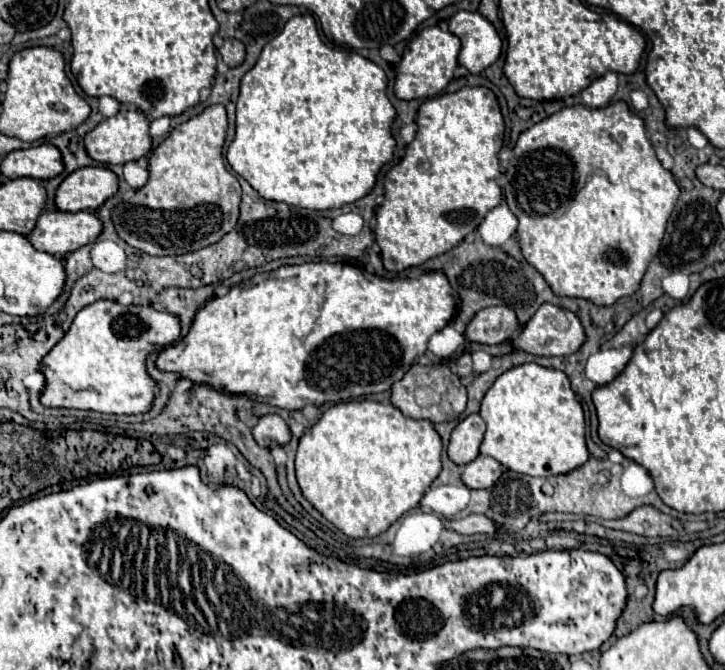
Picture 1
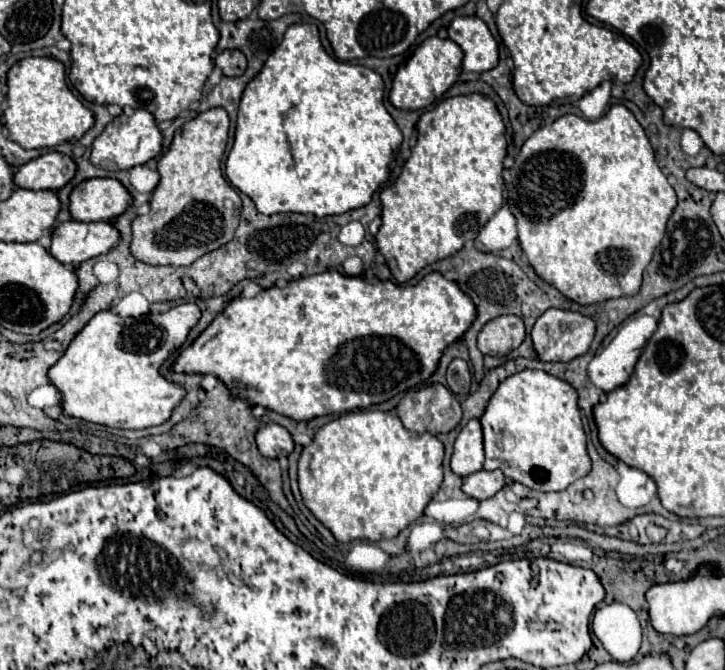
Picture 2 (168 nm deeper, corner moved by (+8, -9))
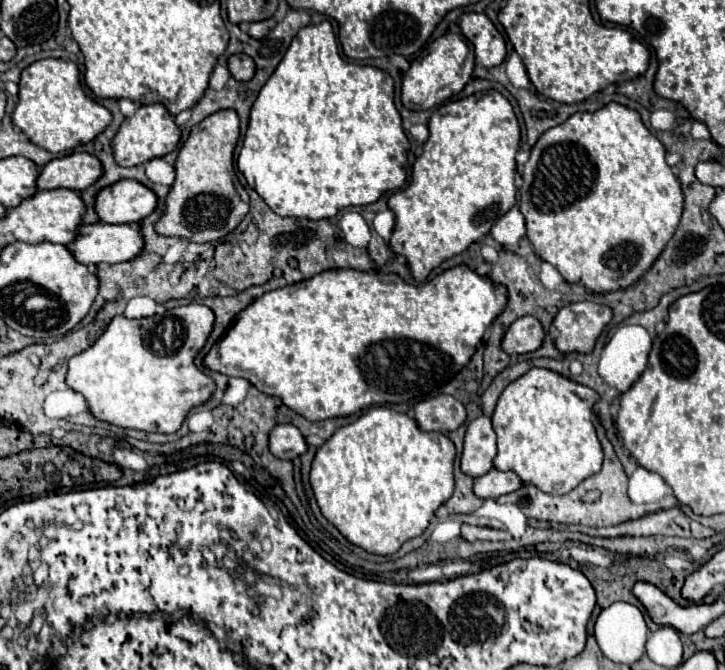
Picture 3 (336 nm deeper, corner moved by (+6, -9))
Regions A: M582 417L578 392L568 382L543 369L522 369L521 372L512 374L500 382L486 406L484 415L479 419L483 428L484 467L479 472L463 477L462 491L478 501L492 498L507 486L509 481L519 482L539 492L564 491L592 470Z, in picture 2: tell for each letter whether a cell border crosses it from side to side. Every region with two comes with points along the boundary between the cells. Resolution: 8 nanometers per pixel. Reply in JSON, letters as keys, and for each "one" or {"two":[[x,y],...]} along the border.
{"A":{"two":[[482,469],[498,469],[509,480]]}}

